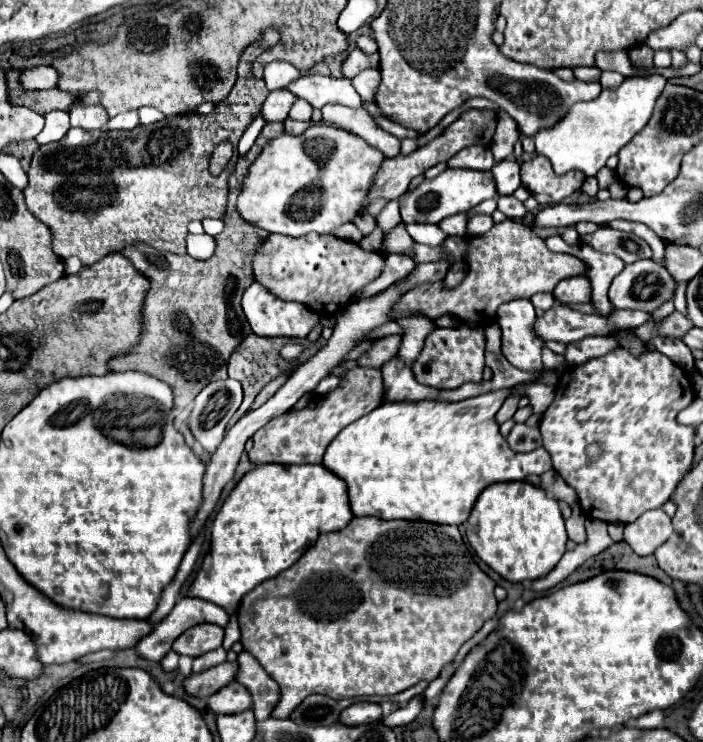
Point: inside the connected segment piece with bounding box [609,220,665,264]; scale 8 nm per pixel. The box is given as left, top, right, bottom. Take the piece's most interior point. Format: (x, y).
(641, 230)

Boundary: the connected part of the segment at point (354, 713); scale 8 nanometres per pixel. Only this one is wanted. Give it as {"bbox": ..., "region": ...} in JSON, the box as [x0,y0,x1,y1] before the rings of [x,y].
{"bbox":[341,702,383,726],"region":[[[357,702],[341,712],[341,722],[347,726],[359,726],[369,722],[379,722],[383,718],[383,710],[373,702]]]}

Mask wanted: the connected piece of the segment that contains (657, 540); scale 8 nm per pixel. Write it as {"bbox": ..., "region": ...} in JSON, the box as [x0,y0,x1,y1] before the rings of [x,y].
{"bbox":[623,508,673,556],"region":[[[657,508],[657,510],[647,510],[635,522],[625,524],[623,540],[639,556],[649,556],[655,552],[655,548],[659,548],[663,542],[669,540],[671,532],[673,532],[671,518],[665,514],[663,508]]]}

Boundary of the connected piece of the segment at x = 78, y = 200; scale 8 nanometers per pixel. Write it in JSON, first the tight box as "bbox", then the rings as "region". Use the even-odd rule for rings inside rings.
{"bbox":[23,30,279,266],"region":[[[267,30],[261,40],[253,42],[239,60],[237,82],[227,96],[227,100],[219,102],[217,108],[207,114],[191,114],[191,116],[169,116],[165,120],[153,122],[149,126],[137,126],[133,130],[83,130],[71,128],[61,140],[39,146],[33,154],[29,166],[29,184],[23,190],[27,208],[37,216],[43,224],[49,226],[53,234],[53,252],[59,258],[77,256],[85,266],[99,262],[107,254],[119,252],[131,244],[143,242],[157,250],[185,254],[185,236],[187,224],[191,220],[205,218],[223,218],[227,208],[227,180],[233,172],[233,164],[223,170],[221,176],[211,176],[209,160],[213,148],[221,142],[231,142],[237,148],[241,134],[247,126],[259,116],[261,106],[269,94],[263,80],[257,80],[251,72],[253,60],[265,52],[267,48],[279,42],[277,30]]]}

